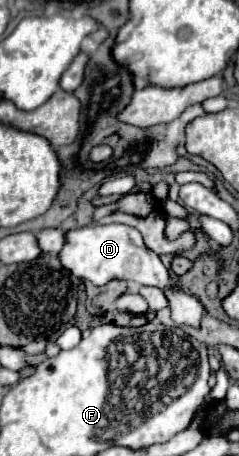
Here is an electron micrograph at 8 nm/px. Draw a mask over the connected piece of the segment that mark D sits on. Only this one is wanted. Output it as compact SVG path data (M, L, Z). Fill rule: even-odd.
M112 223L112 225L86 225L80 229L72 229L66 233L66 245L60 253L62 265L74 273L80 279L92 281L94 285L106 285L112 279L124 279L124 281L134 281L140 285L150 285L150 287L160 287L170 303L172 319L182 325L198 327L200 319L204 315L204 307L196 297L184 295L176 289L176 283L170 277L170 269L164 267L160 257L144 245L144 239L138 229L122 223Z

